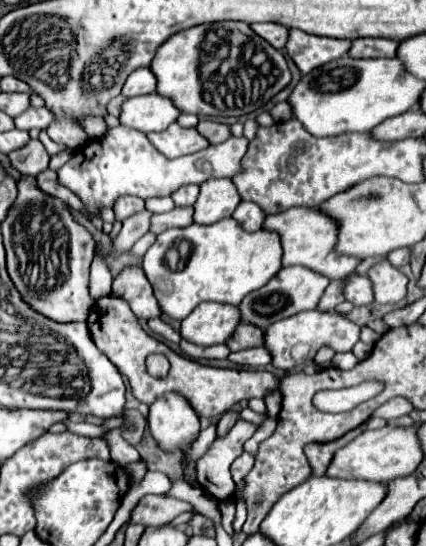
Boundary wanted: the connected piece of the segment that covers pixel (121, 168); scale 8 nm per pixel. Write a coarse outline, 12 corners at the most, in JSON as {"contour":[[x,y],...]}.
{"contour":[[111,128],[57,170],[89,212],[233,178],[247,138],[169,160]]}

